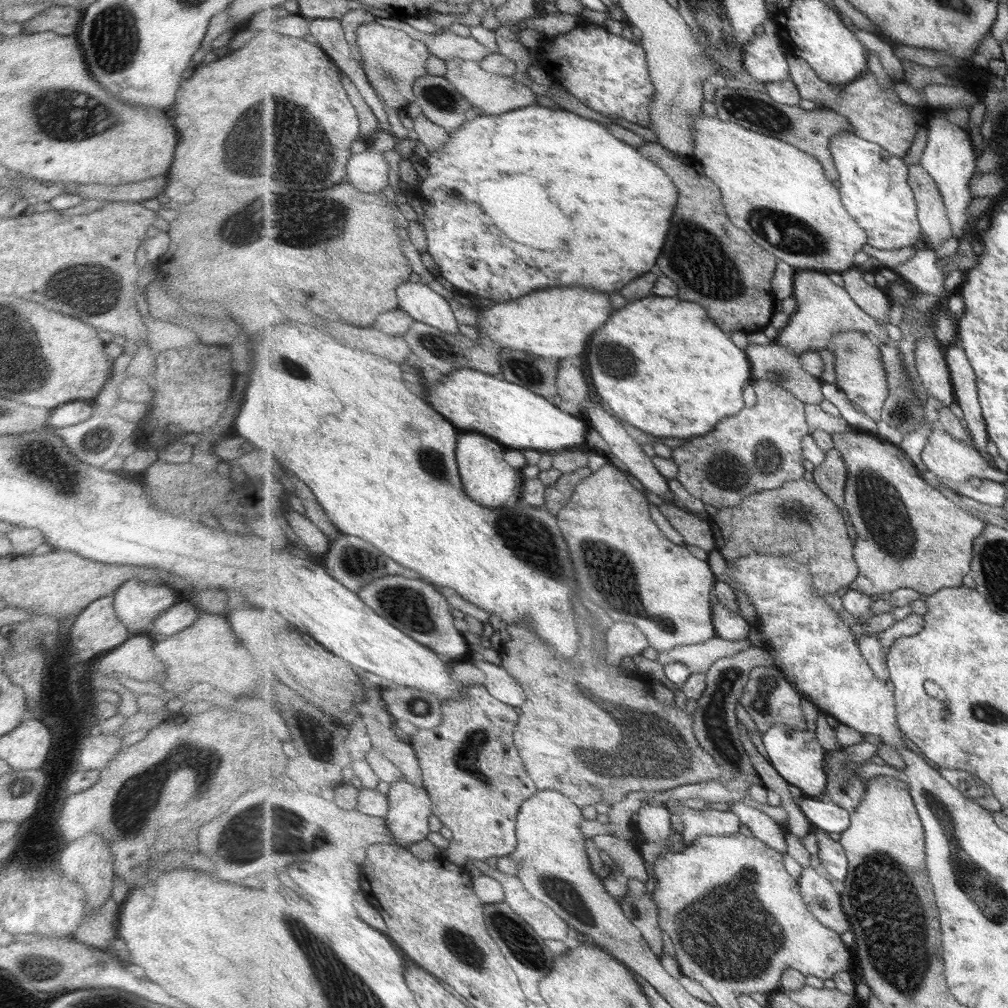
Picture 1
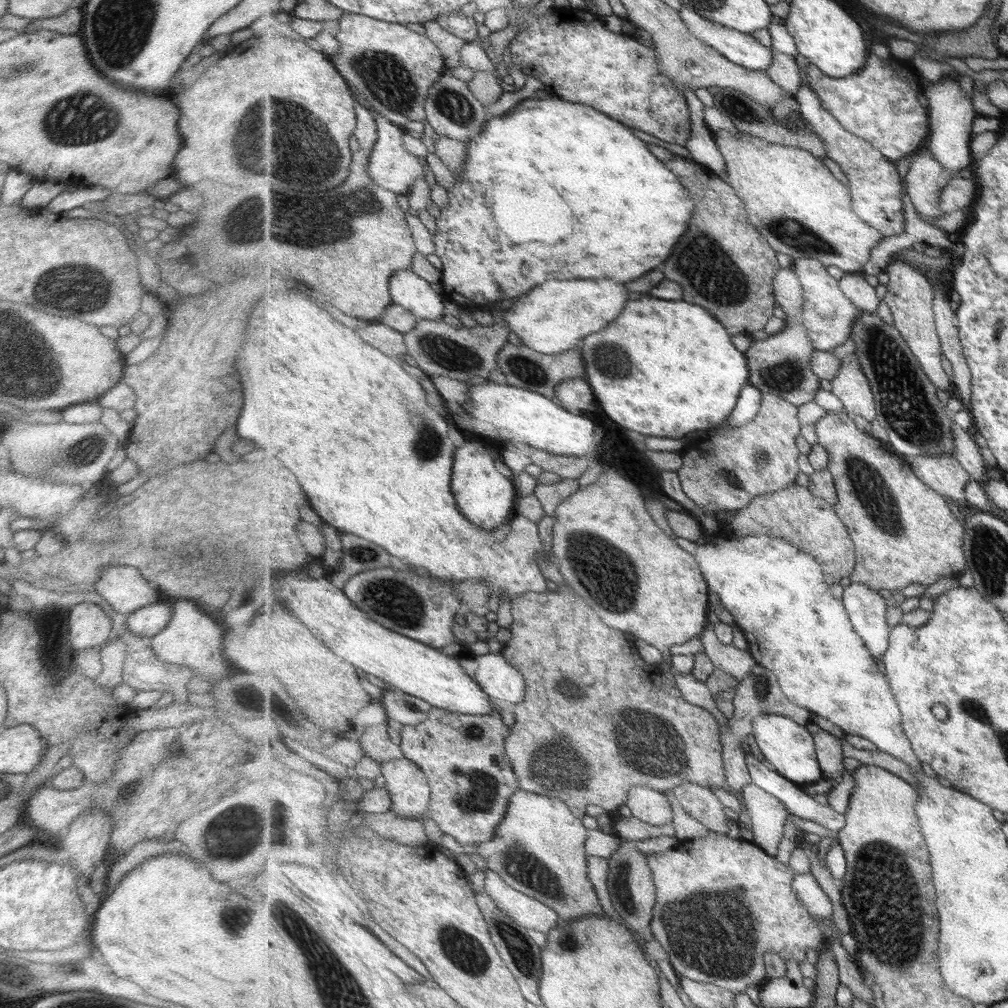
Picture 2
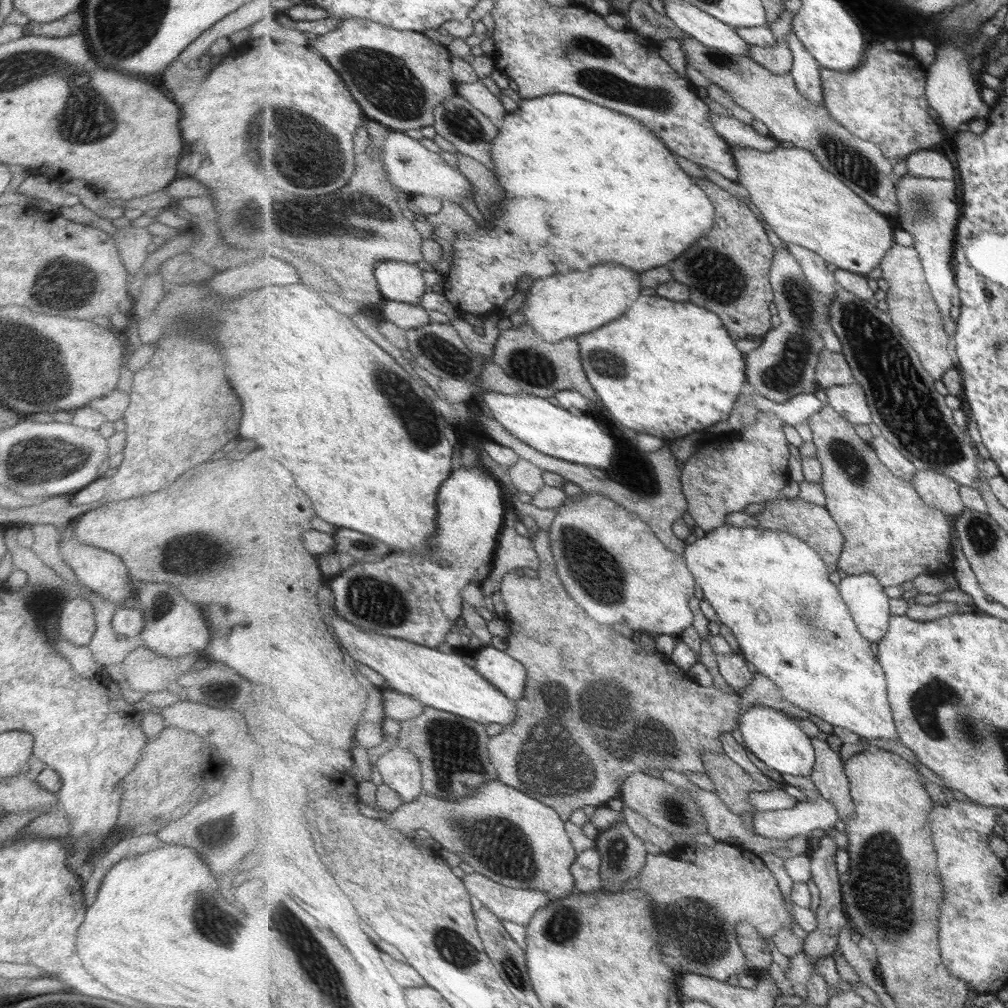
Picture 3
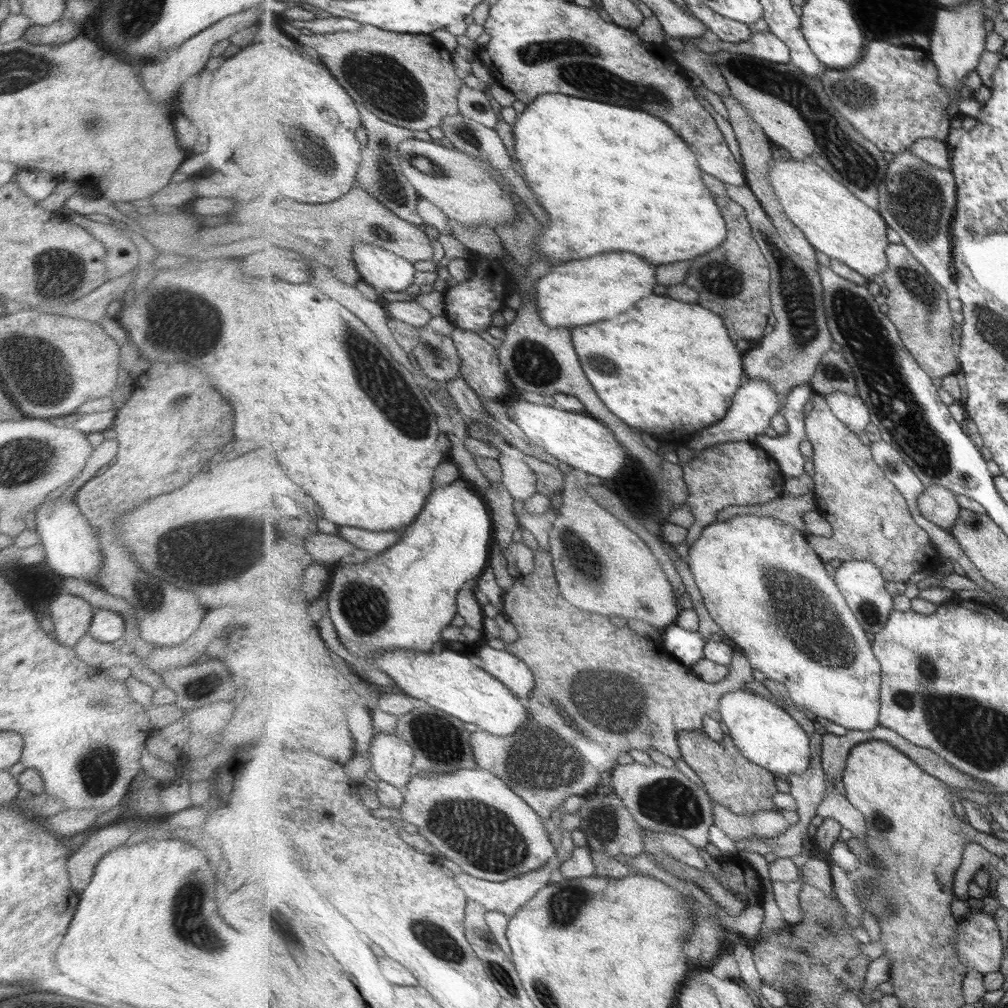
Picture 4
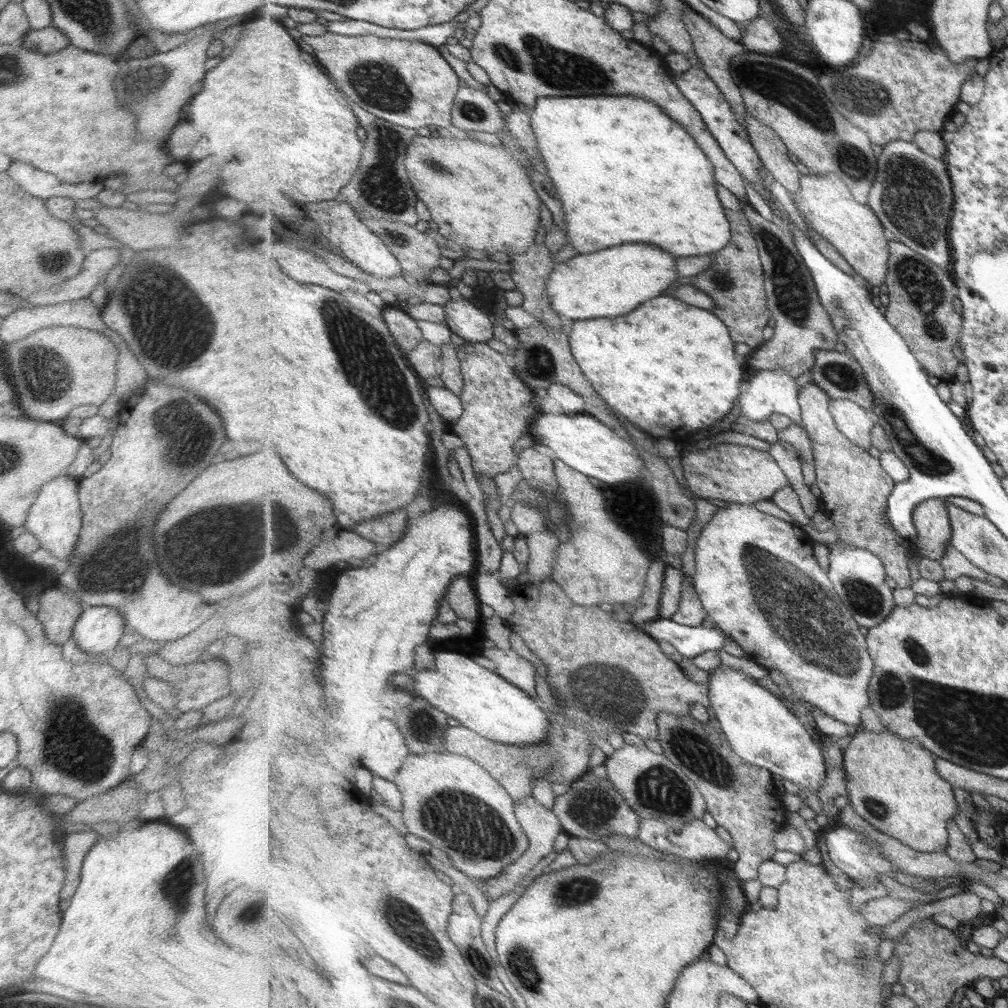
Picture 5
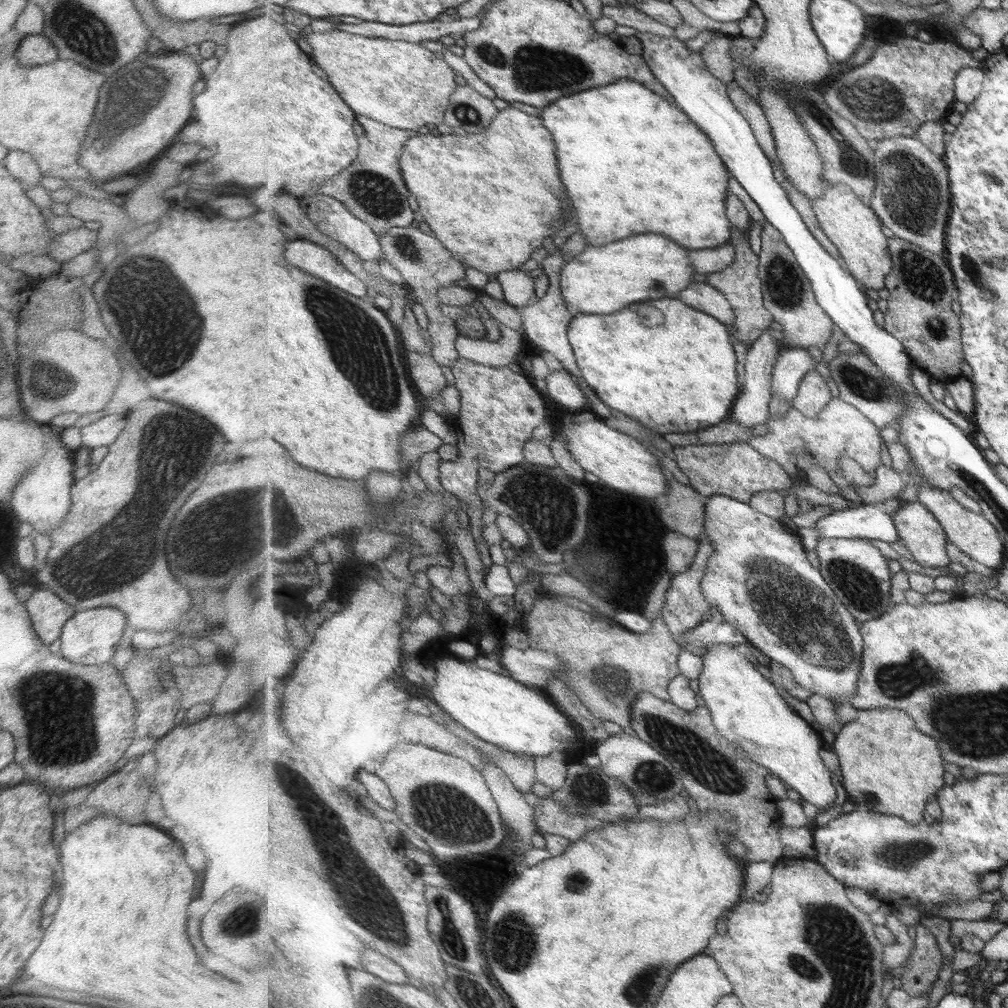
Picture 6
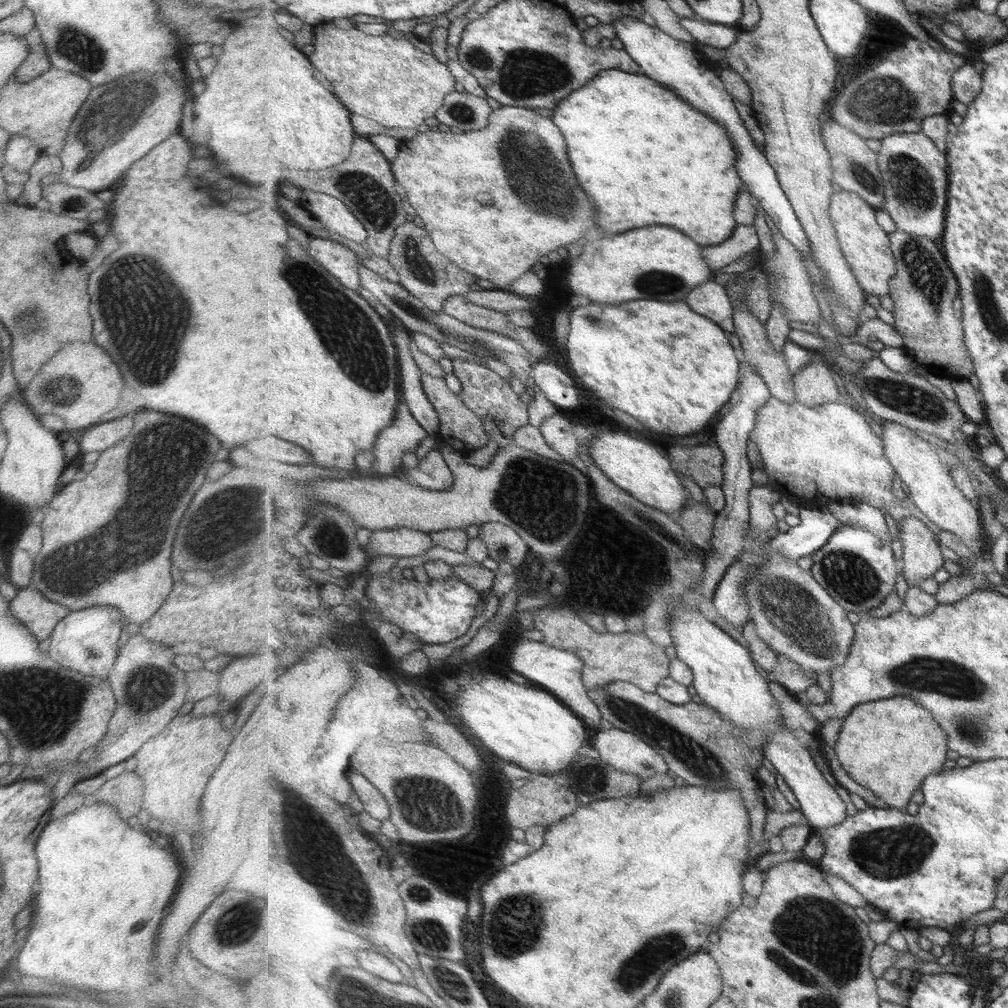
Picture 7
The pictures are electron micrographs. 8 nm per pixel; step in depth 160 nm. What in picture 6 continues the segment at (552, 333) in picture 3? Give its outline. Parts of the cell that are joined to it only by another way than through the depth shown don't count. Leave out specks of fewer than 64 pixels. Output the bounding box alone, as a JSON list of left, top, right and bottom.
[562,234,696,314]

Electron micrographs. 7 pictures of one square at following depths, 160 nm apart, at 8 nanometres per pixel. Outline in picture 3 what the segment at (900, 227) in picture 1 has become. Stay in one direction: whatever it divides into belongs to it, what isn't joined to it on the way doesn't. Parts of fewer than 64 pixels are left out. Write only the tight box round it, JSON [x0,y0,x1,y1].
[788,29,825,105]

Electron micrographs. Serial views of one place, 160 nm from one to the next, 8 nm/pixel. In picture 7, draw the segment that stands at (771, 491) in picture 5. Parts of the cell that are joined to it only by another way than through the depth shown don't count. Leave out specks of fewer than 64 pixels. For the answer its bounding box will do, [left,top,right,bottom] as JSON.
[668,443,726,489]

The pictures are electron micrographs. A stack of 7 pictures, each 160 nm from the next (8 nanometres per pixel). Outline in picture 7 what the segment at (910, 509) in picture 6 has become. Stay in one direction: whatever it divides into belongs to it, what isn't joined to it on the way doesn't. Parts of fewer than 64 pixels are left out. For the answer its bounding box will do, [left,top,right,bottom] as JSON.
[899,516,945,587]

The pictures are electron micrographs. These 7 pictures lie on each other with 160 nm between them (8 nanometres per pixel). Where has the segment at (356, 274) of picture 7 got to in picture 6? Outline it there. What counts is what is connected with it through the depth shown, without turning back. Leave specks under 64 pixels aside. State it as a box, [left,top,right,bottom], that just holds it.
[287,235,368,299]

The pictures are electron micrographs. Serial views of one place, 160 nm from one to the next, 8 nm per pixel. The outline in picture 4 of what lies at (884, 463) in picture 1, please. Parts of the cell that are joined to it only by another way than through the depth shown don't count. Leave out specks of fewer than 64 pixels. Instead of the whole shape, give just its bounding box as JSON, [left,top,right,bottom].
[806,392,942,583]

